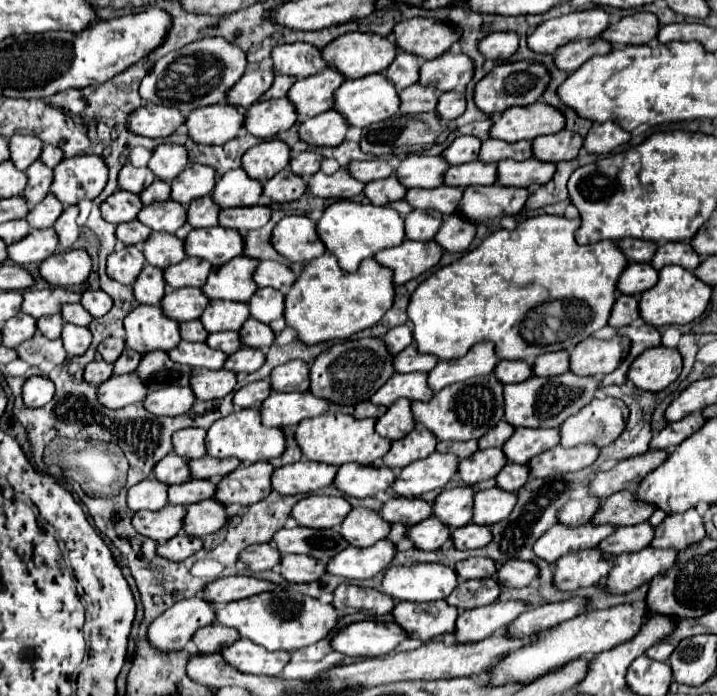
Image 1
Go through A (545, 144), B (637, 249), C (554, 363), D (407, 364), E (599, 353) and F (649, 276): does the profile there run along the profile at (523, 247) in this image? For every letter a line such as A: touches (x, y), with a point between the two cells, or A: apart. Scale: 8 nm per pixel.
A: apart
B: touches (622, 252)
C: touches (551, 351)
D: touches (425, 354)
E: touches (579, 342)
F: touches (619, 277)

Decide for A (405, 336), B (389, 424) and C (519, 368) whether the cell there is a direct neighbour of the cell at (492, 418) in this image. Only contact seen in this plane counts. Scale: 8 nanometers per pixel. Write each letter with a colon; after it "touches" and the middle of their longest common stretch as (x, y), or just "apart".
A: apart
B: touches (412, 414)
C: touches (497, 378)

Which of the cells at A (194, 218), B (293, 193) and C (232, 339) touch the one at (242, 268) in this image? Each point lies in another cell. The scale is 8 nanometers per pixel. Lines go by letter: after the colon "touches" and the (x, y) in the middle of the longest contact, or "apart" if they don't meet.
A: apart
B: apart
C: apart

